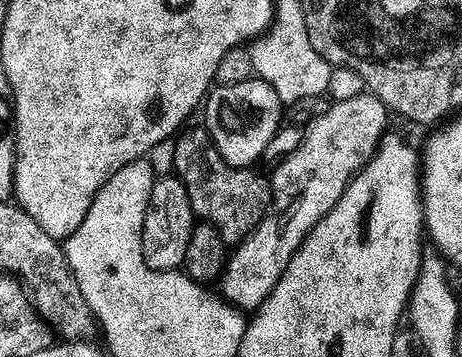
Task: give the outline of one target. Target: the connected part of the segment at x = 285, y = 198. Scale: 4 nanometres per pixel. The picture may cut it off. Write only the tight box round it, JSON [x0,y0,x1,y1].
[230,93,390,309]

